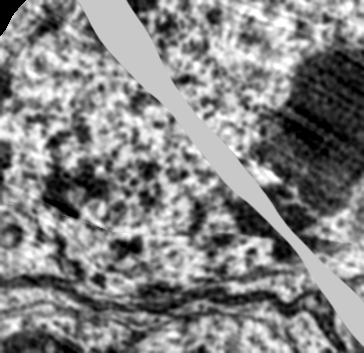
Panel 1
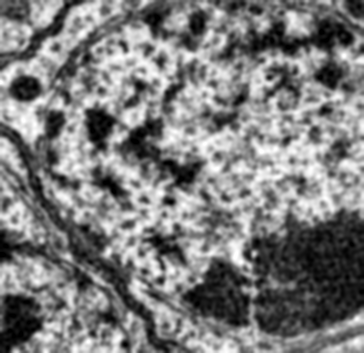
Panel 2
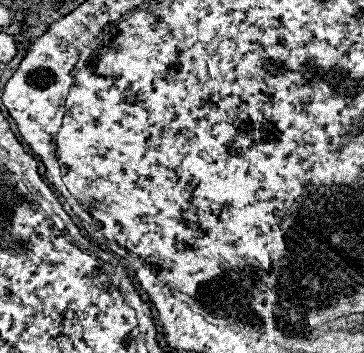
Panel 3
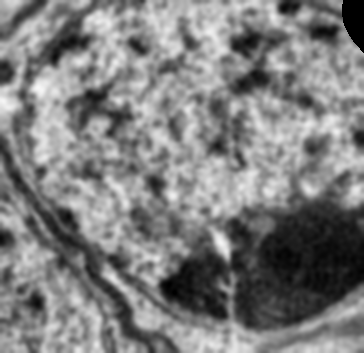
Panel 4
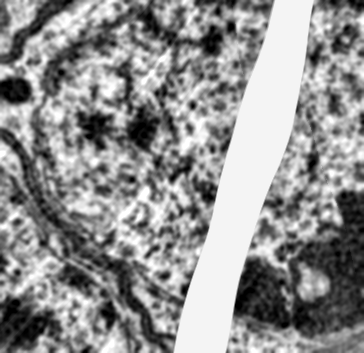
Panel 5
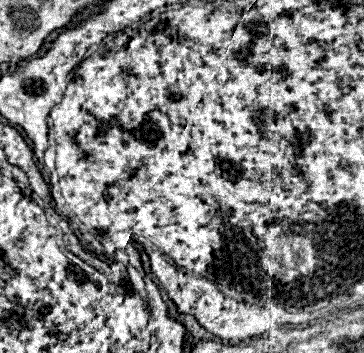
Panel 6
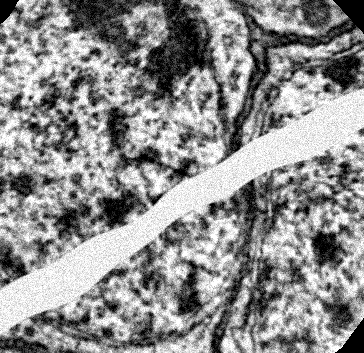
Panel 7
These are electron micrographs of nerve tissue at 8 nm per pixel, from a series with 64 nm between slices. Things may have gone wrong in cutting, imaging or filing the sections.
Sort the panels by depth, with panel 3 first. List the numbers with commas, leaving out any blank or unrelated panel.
3, 4, 1, 2, 5, 6, 7

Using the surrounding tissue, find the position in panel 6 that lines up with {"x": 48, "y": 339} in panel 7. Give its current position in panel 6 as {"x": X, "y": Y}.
{"x": 134, "y": 7}

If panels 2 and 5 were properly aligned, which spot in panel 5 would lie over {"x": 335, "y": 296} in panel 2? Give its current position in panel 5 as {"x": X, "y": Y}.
{"x": 362, "y": 263}

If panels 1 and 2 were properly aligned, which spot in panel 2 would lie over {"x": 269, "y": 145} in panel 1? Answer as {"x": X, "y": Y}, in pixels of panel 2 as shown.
{"x": 267, "y": 242}

